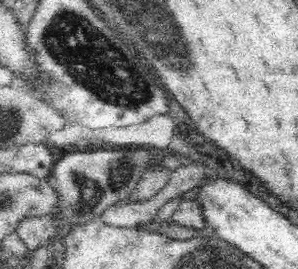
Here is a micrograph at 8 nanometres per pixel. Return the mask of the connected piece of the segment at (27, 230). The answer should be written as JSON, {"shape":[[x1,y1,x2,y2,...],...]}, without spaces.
{"shape":[[50,215,44,217,24,217,16,227,17,234,22,242,33,251,39,246,49,243,56,234,55,225]]}

